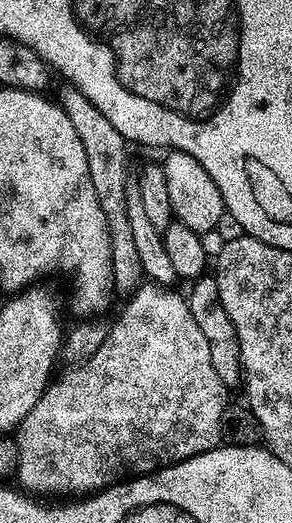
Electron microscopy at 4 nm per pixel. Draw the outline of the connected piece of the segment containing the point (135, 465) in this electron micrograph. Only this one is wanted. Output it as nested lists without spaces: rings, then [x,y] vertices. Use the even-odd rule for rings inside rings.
[[[153,282],[143,283],[125,301],[126,309],[118,321],[109,325],[97,352],[86,364],[75,367],[67,380],[51,383],[40,402],[19,422],[16,480],[27,493],[38,498],[85,498],[111,484],[168,468],[223,443],[220,418],[228,403],[228,389],[212,367],[208,342],[200,326],[196,326],[189,299],[174,290]]]

